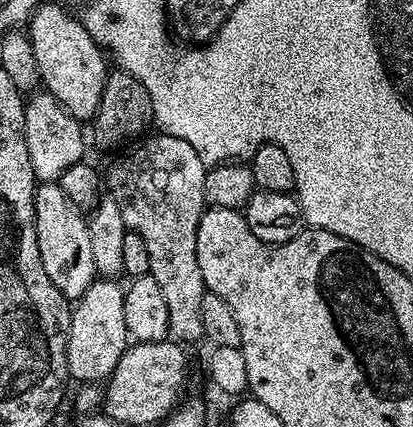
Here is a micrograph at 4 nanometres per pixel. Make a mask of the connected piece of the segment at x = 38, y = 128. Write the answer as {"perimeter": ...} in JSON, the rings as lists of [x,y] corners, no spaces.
{"perimeter":[[[39,89],[33,94],[29,96],[25,100],[24,103],[24,141],[28,141],[28,161],[32,161],[32,169],[34,170],[34,178],[35,180],[41,181],[43,183],[52,183],[58,180],[61,175],[64,173],[64,169],[72,169],[72,165],[76,165],[77,163],[83,162],[84,156],[82,155],[86,151],[86,141],[88,145],[88,139],[82,136],[82,127],[83,124],[79,122],[79,120],[74,119],[70,116],[69,113],[66,112],[60,105],[60,101],[56,101],[56,97],[52,97],[48,92],[44,89]]]}

